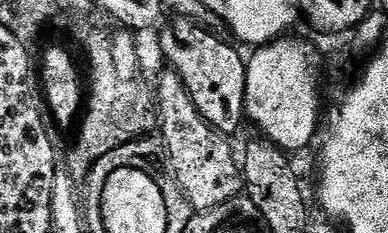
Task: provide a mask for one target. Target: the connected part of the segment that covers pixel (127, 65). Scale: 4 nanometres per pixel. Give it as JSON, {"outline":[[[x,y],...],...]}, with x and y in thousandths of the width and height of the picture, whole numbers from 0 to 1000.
{"outline":[[[258,94],[227,120],[227,210],[214,219],[216,240],[237,223],[237,253],[222,266],[222,292],[237,305],[237,399],[232,391],[224,399],[222,459],[214,468],[201,545],[206,541],[206,575],[214,592],[211,644],[222,661],[237,648],[232,670],[240,691],[299,644],[299,618],[320,627],[338,592],[356,601],[394,579],[407,549],[402,416],[384,348],[361,305],[345,150],[330,129],[289,120],[268,120],[265,99]]]}

